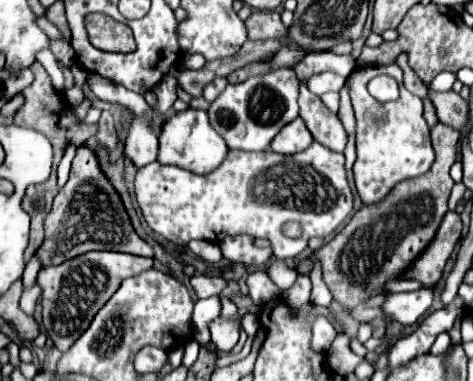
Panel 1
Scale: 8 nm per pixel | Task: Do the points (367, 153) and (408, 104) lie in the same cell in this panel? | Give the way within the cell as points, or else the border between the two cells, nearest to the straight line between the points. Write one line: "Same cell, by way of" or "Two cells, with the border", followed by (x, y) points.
Same cell, by way of (396, 138)

